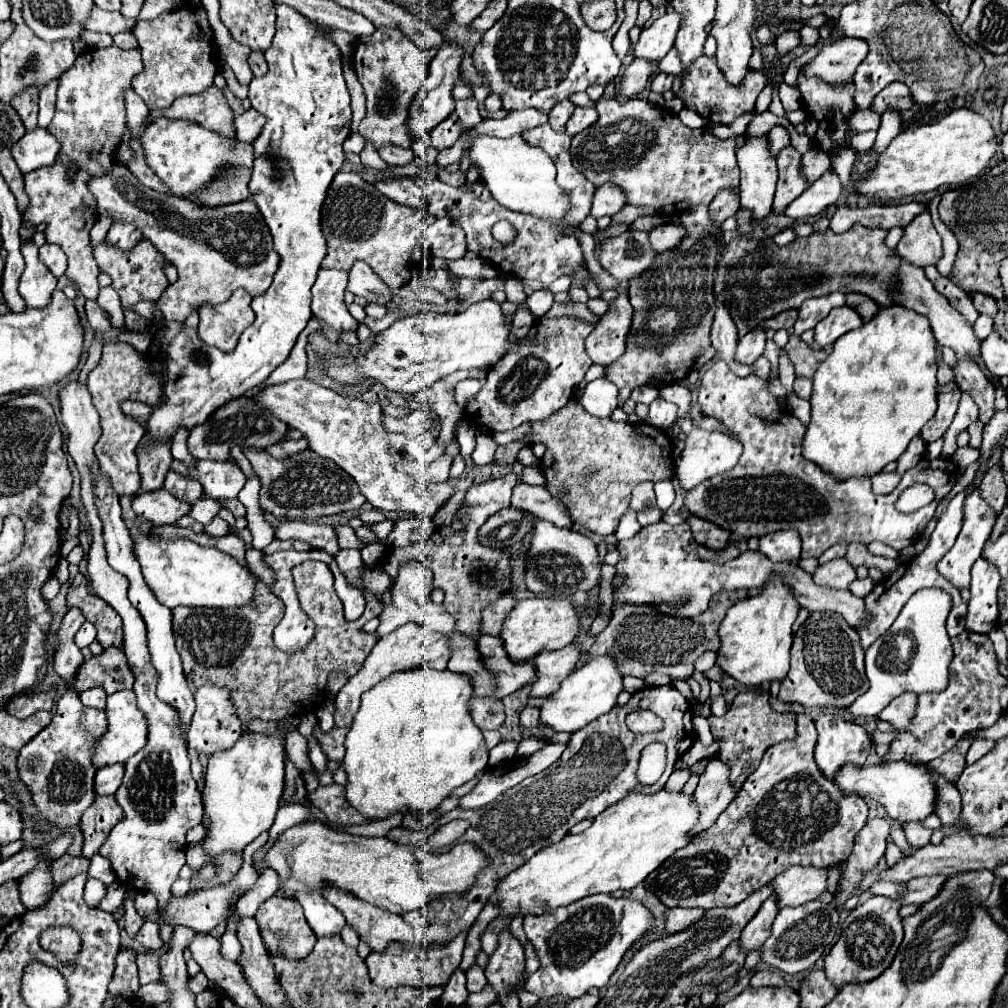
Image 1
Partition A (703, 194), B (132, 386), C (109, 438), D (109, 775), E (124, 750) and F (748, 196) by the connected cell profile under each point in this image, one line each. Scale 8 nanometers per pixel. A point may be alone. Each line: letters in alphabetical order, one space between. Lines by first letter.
A
B C
D
E
F

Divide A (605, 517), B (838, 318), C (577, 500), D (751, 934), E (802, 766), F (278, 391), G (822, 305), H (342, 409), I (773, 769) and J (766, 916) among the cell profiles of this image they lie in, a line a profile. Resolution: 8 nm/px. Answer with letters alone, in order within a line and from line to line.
A C
B
D J
E I
F H
G

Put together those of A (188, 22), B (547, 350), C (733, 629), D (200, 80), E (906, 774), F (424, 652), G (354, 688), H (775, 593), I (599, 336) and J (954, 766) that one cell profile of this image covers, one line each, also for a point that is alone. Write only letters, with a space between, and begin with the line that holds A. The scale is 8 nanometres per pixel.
A D
B
C H
E
F G
I
J

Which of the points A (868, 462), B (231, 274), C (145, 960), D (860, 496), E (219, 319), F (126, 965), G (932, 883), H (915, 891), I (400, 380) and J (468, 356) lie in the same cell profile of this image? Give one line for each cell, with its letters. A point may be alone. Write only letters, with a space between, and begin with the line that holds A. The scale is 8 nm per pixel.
A
B
C
D
E
F
G H
I J

